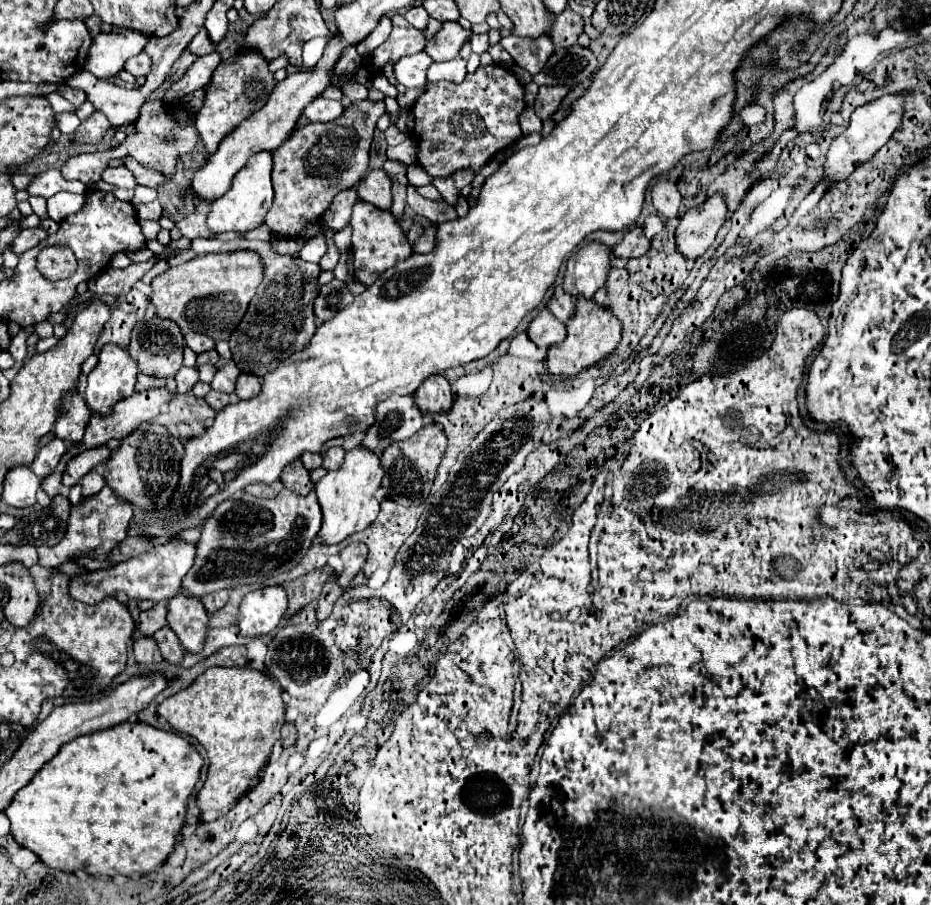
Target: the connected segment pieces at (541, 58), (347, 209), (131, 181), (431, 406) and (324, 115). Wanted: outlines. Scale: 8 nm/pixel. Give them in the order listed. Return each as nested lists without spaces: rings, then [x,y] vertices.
[[[543,35],[537,41],[530,41],[530,39],[522,37],[502,37],[500,45],[514,57],[514,61],[526,69],[528,73],[538,73],[546,65],[548,57],[554,53],[554,44],[549,36]]]
[[[356,189],[340,191],[340,195],[336,195],[336,199],[328,207],[328,211],[320,219],[320,223],[326,227],[332,227],[334,231],[344,229],[350,223],[350,215],[352,215],[352,207],[354,207],[356,199],[358,199]]]
[[[108,167],[104,173],[102,173],[102,181],[110,183],[110,185],[116,185],[116,187],[124,187],[124,189],[134,189],[138,183],[132,175],[130,169],[126,167]]]
[[[442,375],[428,377],[414,393],[414,403],[424,415],[448,411],[452,407],[452,401],[454,395],[450,391],[450,383]]]
[[[316,97],[306,109],[304,109],[304,117],[312,123],[328,123],[334,121],[342,115],[342,103],[340,101],[332,101],[332,99],[324,99],[324,97]]]

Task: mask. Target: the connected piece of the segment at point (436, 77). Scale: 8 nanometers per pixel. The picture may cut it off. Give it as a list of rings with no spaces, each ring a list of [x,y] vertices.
[[[460,57],[444,63],[432,63],[428,69],[428,81],[452,81],[460,83],[466,77],[466,61]]]

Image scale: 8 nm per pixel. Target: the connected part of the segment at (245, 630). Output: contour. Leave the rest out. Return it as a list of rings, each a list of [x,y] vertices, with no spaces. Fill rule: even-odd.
[[[276,585],[248,593],[240,603],[240,635],[248,639],[270,635],[280,625],[286,603],[286,591]]]

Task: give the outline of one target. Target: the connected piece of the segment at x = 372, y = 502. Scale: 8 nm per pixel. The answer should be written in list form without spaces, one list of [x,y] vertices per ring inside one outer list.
[[[356,447],[346,451],[344,465],[336,471],[330,471],[316,483],[318,503],[322,507],[322,529],[318,533],[320,543],[336,545],[346,537],[364,531],[378,515],[378,501],[374,493],[380,489],[380,481],[384,471],[380,467],[380,459],[372,451],[364,451],[364,447]]]

